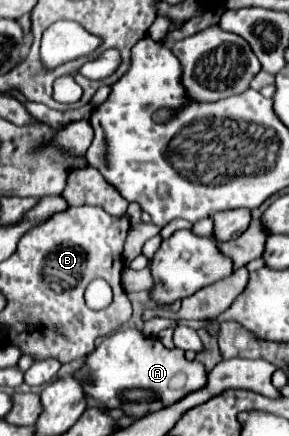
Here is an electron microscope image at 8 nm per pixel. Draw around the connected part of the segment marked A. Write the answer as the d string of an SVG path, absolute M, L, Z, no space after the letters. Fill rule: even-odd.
M116 330L86 358L86 364L76 374L78 378L94 378L92 386L84 384L88 396L106 408L122 408L128 416L144 416L178 402L186 394L198 390L206 382L204 366L194 360L188 362L180 348L164 348L158 338L146 338L138 330Z

